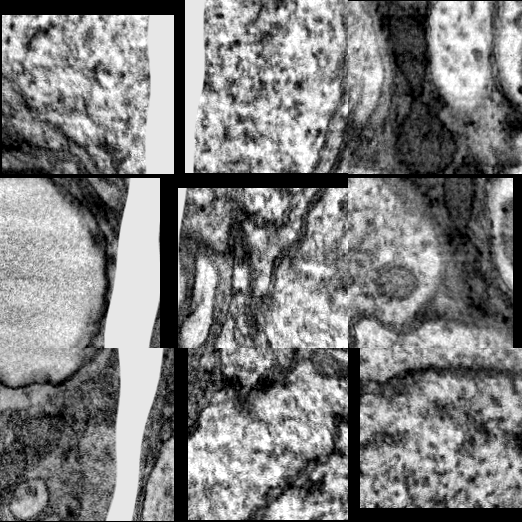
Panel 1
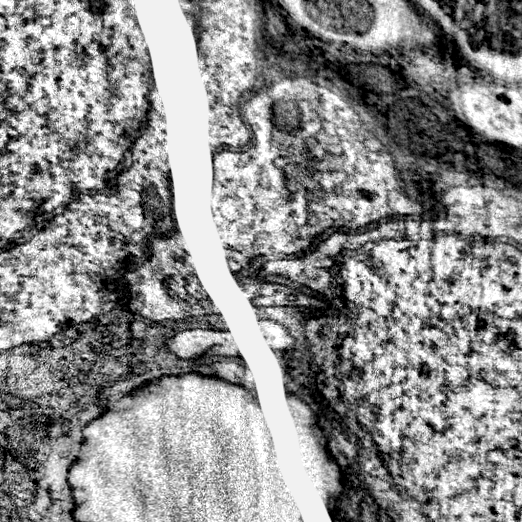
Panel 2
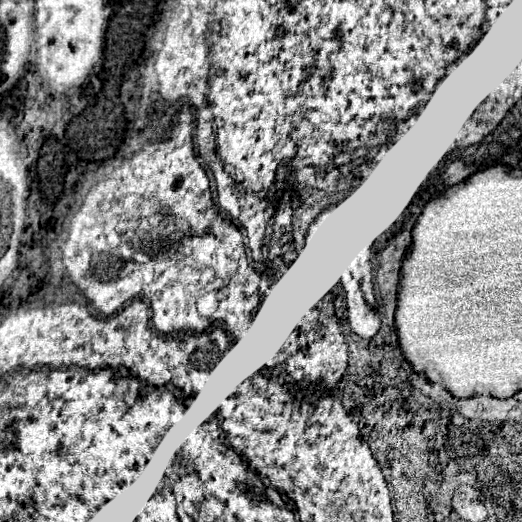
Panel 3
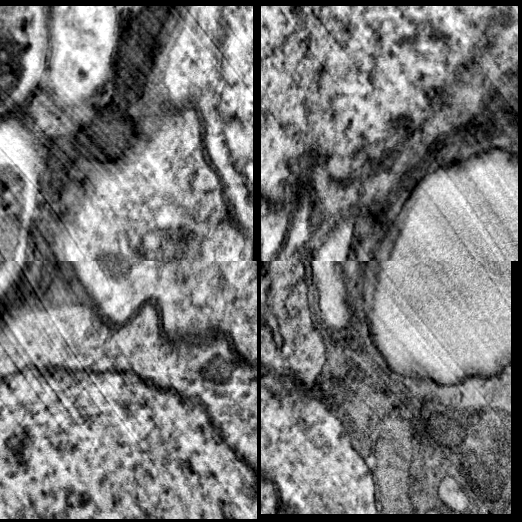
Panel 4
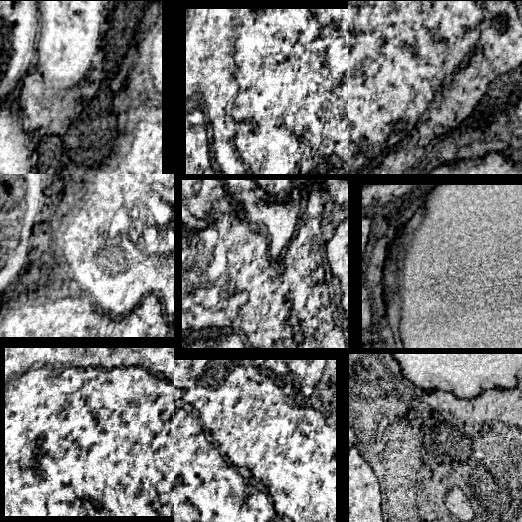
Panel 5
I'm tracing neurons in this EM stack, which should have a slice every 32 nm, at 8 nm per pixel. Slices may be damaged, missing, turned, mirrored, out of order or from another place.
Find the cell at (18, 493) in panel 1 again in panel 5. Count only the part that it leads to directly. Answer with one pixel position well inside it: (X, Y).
(458, 505)

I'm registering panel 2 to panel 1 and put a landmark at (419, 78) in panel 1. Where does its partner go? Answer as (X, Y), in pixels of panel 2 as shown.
(481, 150)

